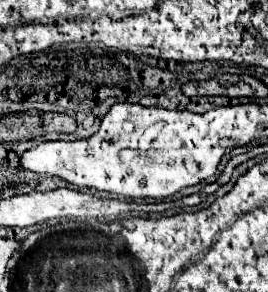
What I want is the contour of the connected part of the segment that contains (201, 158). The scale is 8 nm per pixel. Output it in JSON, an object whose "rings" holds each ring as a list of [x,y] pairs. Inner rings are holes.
{"rings":[[[115,103],[109,113],[101,119],[101,127],[95,135],[79,141],[43,141],[37,147],[25,151],[19,157],[19,167],[27,173],[43,177],[59,177],[73,187],[89,187],[107,191],[121,199],[165,199],[177,191],[197,185],[217,171],[221,157],[233,147],[233,123],[225,117],[225,109],[215,109],[203,115],[191,111],[167,111],[159,107],[143,107],[139,103]]]}

